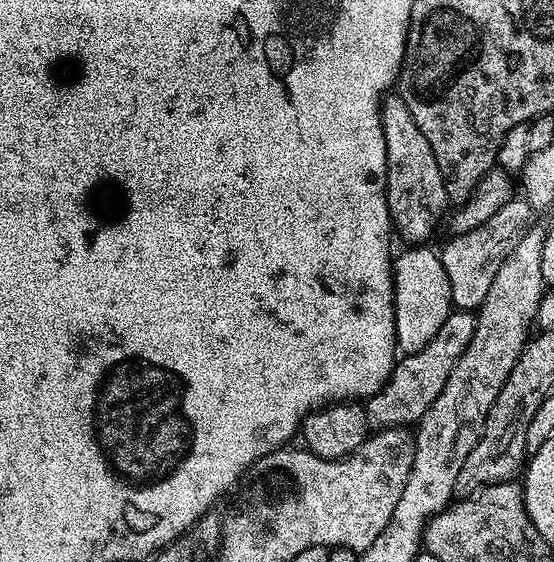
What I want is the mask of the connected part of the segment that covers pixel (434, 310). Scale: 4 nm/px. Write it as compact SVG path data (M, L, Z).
M424 245L408 247L404 253L395 256L391 272L392 335L399 354L406 356L422 350L444 319L452 312L450 284L439 254Z

